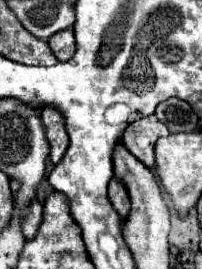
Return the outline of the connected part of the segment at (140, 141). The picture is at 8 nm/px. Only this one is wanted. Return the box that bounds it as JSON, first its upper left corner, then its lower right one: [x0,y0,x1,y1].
[121,114,169,168]

